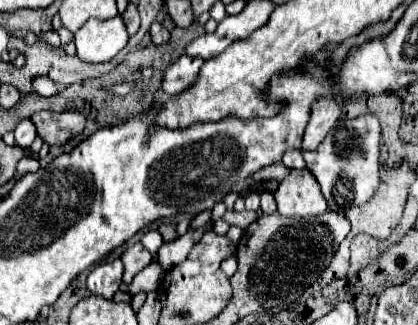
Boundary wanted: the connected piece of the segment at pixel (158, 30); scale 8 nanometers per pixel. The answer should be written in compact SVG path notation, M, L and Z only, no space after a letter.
M154 22L150 28L150 36L152 36L154 44L166 44L170 38L170 32L160 22Z

